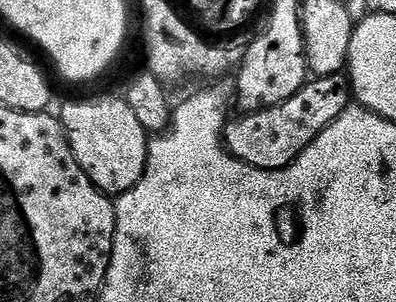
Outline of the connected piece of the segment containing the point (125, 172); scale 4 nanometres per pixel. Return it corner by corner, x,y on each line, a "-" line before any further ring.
100,98
97,102
72,102
58,114
68,133
68,143
78,164
104,194
119,196
130,192
142,180
148,159
149,131
138,124
127,101
120,98

